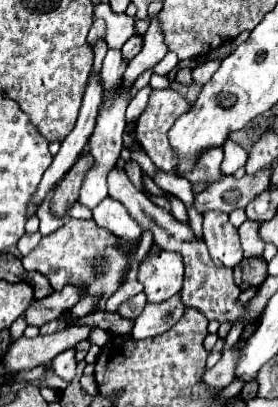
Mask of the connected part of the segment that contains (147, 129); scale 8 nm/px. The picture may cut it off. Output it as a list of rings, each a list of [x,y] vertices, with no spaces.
[[[153,89],[151,95],[149,95],[149,103],[147,103],[145,111],[139,115],[139,119],[135,123],[137,143],[145,149],[145,153],[151,157],[151,161],[155,163],[155,167],[161,169],[161,171],[173,171],[175,165],[177,165],[177,155],[171,149],[171,145],[169,145],[167,133],[173,127],[173,123],[183,113],[187,113],[187,109],[191,109],[191,105],[177,91],[173,91],[173,89],[161,89],[161,91],[159,89]]]

